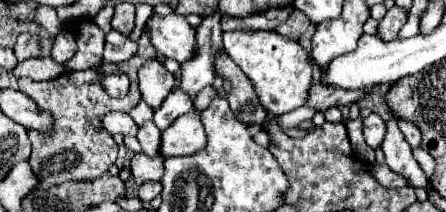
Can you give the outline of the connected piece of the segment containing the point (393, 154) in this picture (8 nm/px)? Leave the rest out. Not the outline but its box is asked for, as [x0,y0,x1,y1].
[382,120,428,188]

